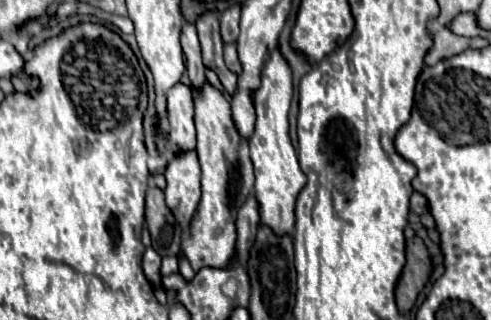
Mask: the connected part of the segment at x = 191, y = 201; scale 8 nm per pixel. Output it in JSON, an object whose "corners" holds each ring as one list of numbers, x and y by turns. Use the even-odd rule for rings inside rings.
{"corners":[[187,151,169,161,165,201,183,231,189,231,191,219,201,199,201,169,195,151]]}

